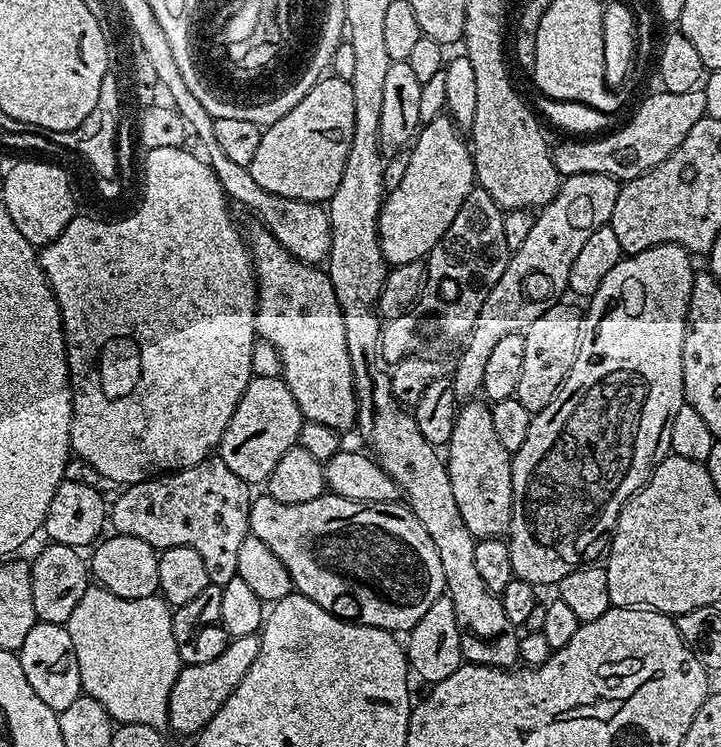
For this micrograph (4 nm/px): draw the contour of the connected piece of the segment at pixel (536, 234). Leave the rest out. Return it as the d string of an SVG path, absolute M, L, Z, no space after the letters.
M606 174L566 176L561 179L556 197L535 213L529 236L524 239L522 246L518 246L509 255L506 270L502 270L502 278L498 278L494 290L490 290L490 294L486 294L486 302L482 302L482 310L478 310L476 324L468 339L464 341L462 351L455 357L455 359L457 358L456 369L450 373L450 379L457 401L467 402L481 395L482 374L486 374L486 358L490 358L491 352L494 351L494 345L498 341L510 334L525 332L530 326L530 322L534 322L534 318L546 314L546 310L561 303L563 296L560 295L565 295L568 292L570 266L574 263L578 250L582 250L586 238L590 238L590 234L594 234L594 230L605 227L611 221L614 214L614 202L618 202L620 186L621 181Z

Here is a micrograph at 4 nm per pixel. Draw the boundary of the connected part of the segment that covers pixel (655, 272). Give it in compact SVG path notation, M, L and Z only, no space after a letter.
M659 244L650 250L642 250L633 256L625 255L602 278L602 286L587 301L588 312L583 313L580 341L578 342L578 358L574 358L574 366L570 366L570 374L562 382L558 394L540 412L535 413L530 422L530 430L526 433L526 442L515 452L512 458L512 517L506 533L510 550L510 566L513 577L525 580L537 586L543 584L559 585L570 570L589 563L588 548L592 548L600 539L607 537L616 527L620 511L625 502L647 482L653 470L670 455L670 425L674 422L674 414L684 403L684 383L682 382L682 346L684 332L688 328L688 303L692 289L693 257L682 246L677 244Z

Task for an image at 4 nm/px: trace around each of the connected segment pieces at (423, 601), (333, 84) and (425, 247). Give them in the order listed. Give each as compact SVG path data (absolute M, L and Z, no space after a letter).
M260 494L250 506L248 530L251 536L266 542L266 546L278 554L282 566L286 566L290 574L295 591L310 598L310 602L318 602L322 610L340 620L404 634L446 592L442 561L438 559L434 541L404 502L362 502L325 494L310 502L283 504L267 494Z
M325 75L289 113L262 131L262 142L248 170L258 186L282 198L320 204L332 199L354 138L354 90L351 81Z
M444 114L436 116L419 129L406 156L406 174L402 182L398 182L398 186L385 195L380 208L378 234L382 254L389 265L424 260L438 238L450 230L450 222L454 222L458 206L462 206L466 194L470 194L477 183L472 149L469 141L460 136L463 136L461 129Z

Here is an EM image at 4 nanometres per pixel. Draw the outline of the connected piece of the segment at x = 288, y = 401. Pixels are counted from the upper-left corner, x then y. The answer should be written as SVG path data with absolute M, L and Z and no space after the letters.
M253 376L246 386L238 406L234 410L234 418L230 418L230 426L226 426L226 434L222 434L222 442L218 449L218 458L238 474L249 486L263 485L268 476L278 466L278 461L286 450L297 447L300 438L300 428L304 425L303 414L298 410L298 402L294 402L294 394L290 394L290 386L280 377L258 378Z

